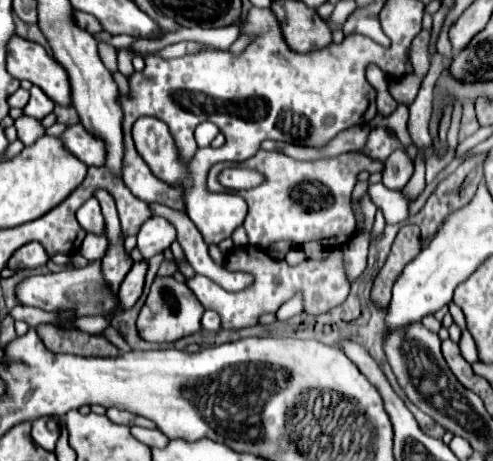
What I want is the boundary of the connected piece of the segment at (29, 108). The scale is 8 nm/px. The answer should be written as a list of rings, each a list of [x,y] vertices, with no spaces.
[[[32,86],[30,94],[32,94],[30,96],[30,102],[24,108],[24,114],[26,116],[32,116],[32,118],[40,118],[42,120],[46,114],[50,114],[54,110],[54,102],[38,86]]]

